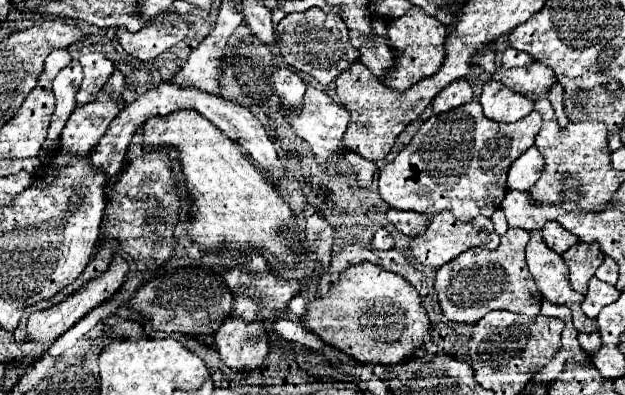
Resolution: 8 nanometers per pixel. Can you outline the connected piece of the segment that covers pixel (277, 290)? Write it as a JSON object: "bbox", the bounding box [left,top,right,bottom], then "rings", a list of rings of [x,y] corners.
{"bbox":[224,252,300,322],"rings":[[[250,252],[248,260],[242,260],[240,266],[242,268],[232,268],[232,270],[224,272],[224,280],[226,280],[232,296],[236,298],[236,304],[232,308],[234,316],[240,316],[244,320],[256,320],[258,318],[262,322],[270,322],[276,314],[284,312],[288,308],[288,302],[300,290],[300,282],[284,282],[284,280],[276,278],[272,268],[268,266],[268,262],[256,252]]]}

